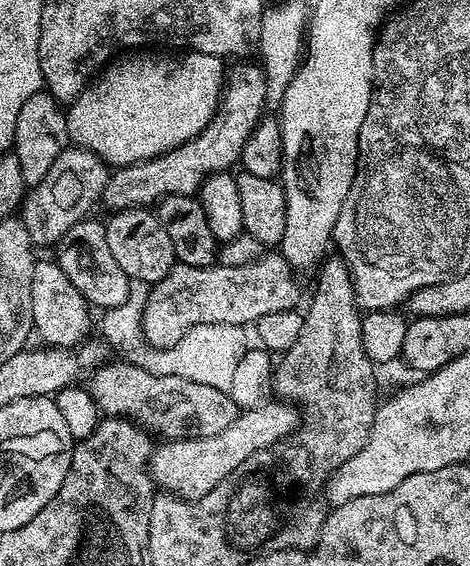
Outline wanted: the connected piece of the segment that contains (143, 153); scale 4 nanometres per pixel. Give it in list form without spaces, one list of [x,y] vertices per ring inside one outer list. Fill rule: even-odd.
[[[129,50],[118,55],[85,91],[72,100],[65,121],[69,139],[76,147],[93,152],[110,166],[124,166],[175,150],[209,125],[221,103],[227,79],[226,61],[202,52],[185,50],[178,54],[173,50],[157,51],[161,50]]]

